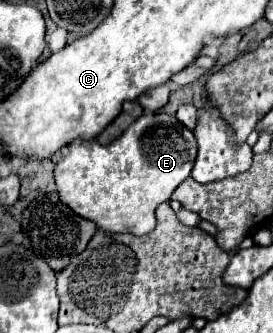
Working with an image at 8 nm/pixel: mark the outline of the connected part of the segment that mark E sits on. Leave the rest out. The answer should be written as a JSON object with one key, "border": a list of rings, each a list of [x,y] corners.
{"border":[[[142,114],[136,122],[124,130],[122,136],[118,136],[114,142],[108,146],[98,144],[96,140],[74,140],[68,146],[68,154],[58,160],[54,168],[54,180],[56,180],[56,190],[62,202],[66,206],[80,214],[86,220],[92,220],[98,228],[106,232],[130,232],[134,236],[144,236],[152,232],[156,226],[156,216],[154,210],[158,204],[164,200],[170,200],[170,194],[178,184],[182,184],[194,166],[196,160],[196,138],[194,134],[178,122],[176,116],[170,114]]]}

